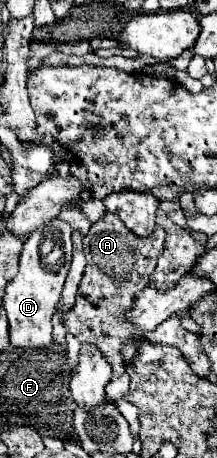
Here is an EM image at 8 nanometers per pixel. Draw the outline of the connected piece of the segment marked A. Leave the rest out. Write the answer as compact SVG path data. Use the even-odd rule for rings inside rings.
M105 213L99 221L93 223L89 233L83 237L87 267L79 283L77 301L73 309L65 313L65 327L79 341L89 341L101 349L103 357L113 367L113 377L105 387L107 397L111 401L119 401L129 393L129 375L125 371L125 363L121 357L121 345L131 337L131 331L135 329L135 325L129 319L125 319L125 313L133 309L135 293L149 285L149 275L155 269L159 253L163 251L165 231L161 227L155 227L155 231L149 237L137 237L131 235L129 229L125 229L125 225L121 225L121 221L113 213ZM117 267L119 279L115 277Z

